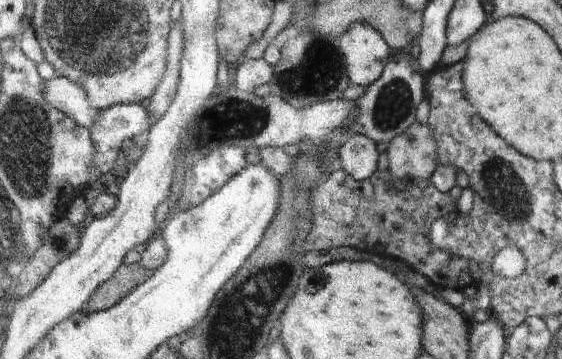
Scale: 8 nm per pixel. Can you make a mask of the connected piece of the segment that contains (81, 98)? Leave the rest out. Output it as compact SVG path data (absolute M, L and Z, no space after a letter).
M52 77L45 80L43 89L45 100L59 112L70 116L76 124L90 128L96 124L100 110L89 105L87 93L80 84L75 84L65 77Z

